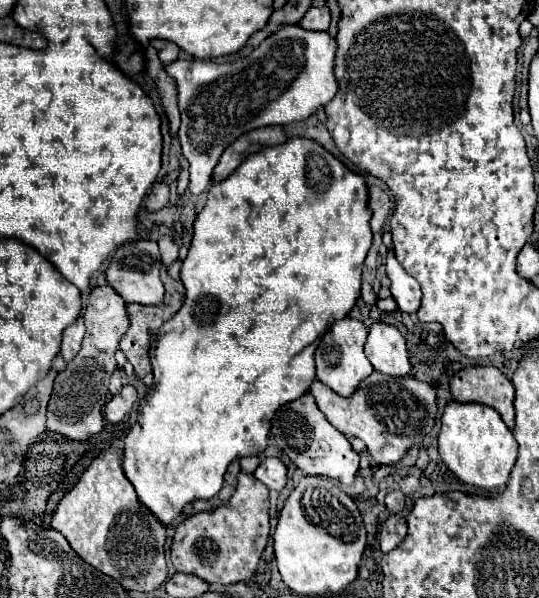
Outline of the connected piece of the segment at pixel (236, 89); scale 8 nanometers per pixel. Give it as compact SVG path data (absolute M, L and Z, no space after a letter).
M288 26L280 32L268 36L258 48L254 48L246 58L240 58L232 64L214 64L210 60L174 60L164 70L174 78L178 90L178 108L180 108L180 144L182 154L190 162L190 192L200 194L208 188L212 180L212 170L218 164L222 152L244 132L262 126L274 124L290 124L304 120L316 112L316 108L326 106L336 90L334 78L334 56L336 56L336 40L328 36L328 32L312 32L302 30L300 26Z

